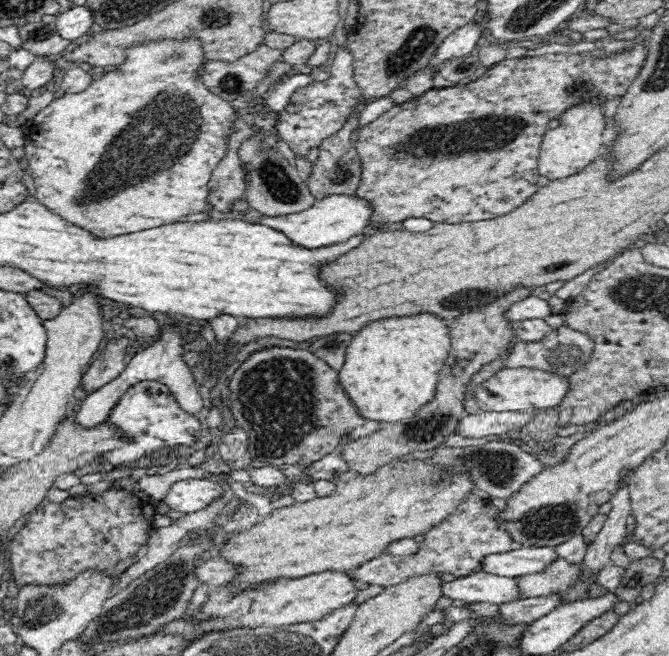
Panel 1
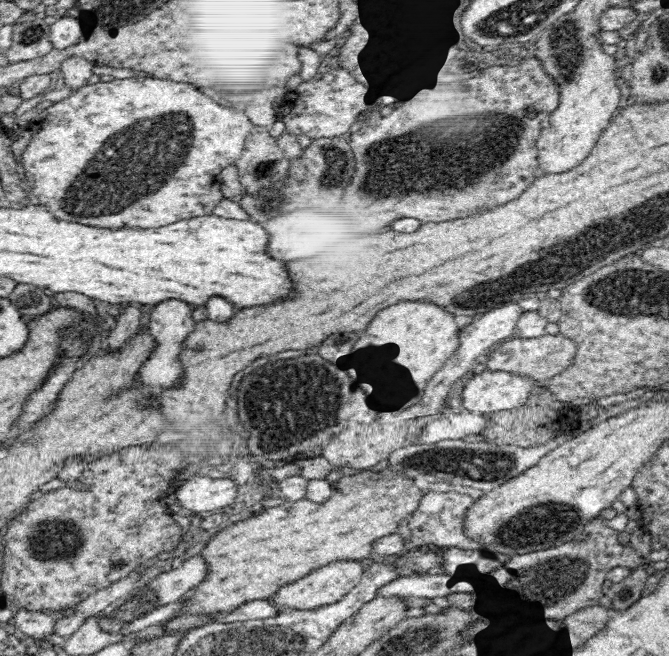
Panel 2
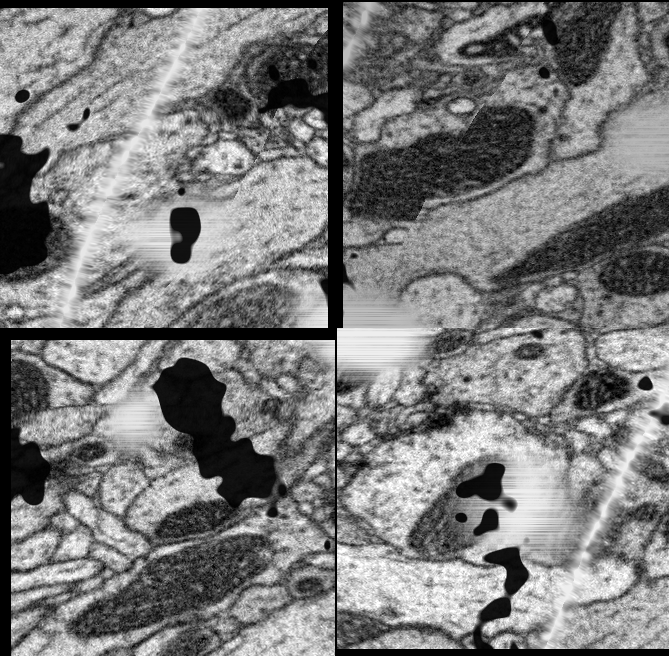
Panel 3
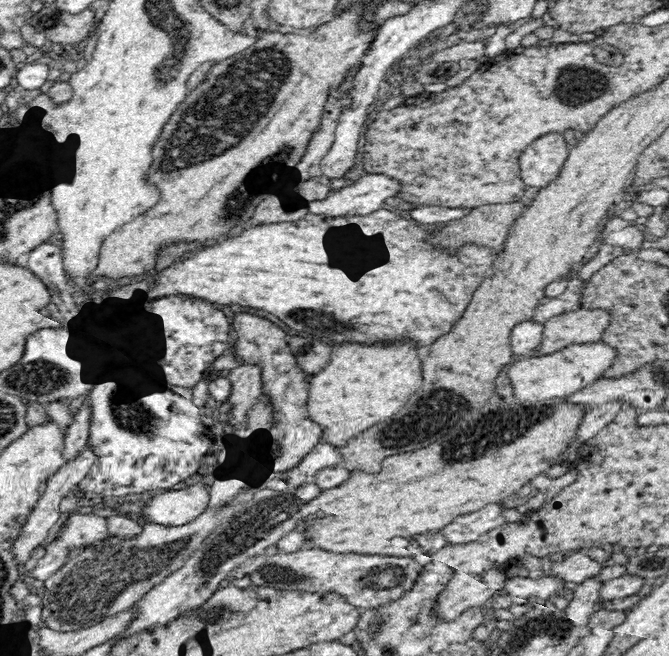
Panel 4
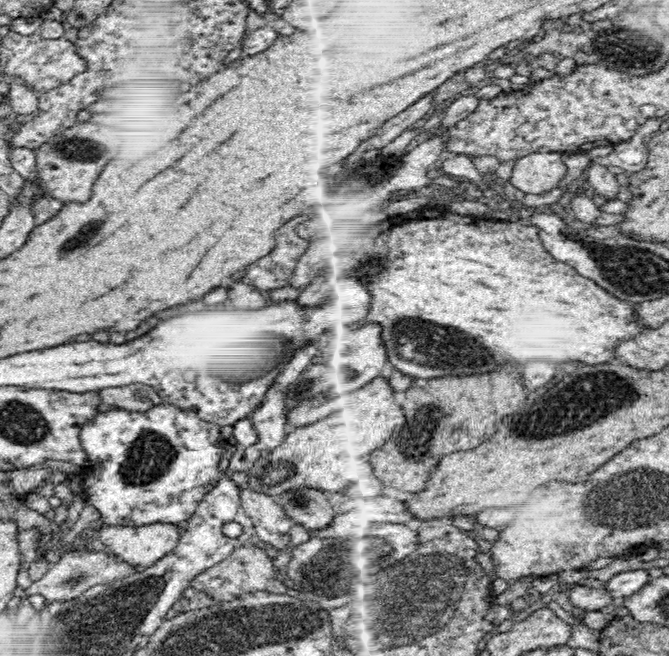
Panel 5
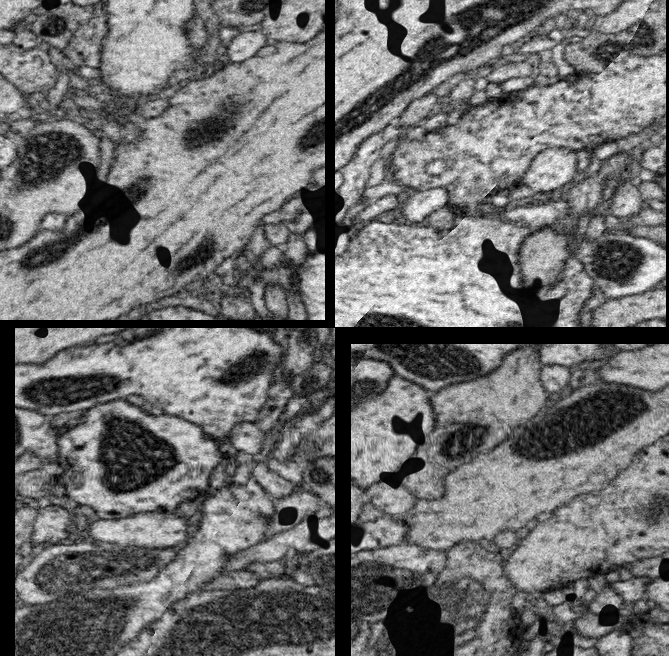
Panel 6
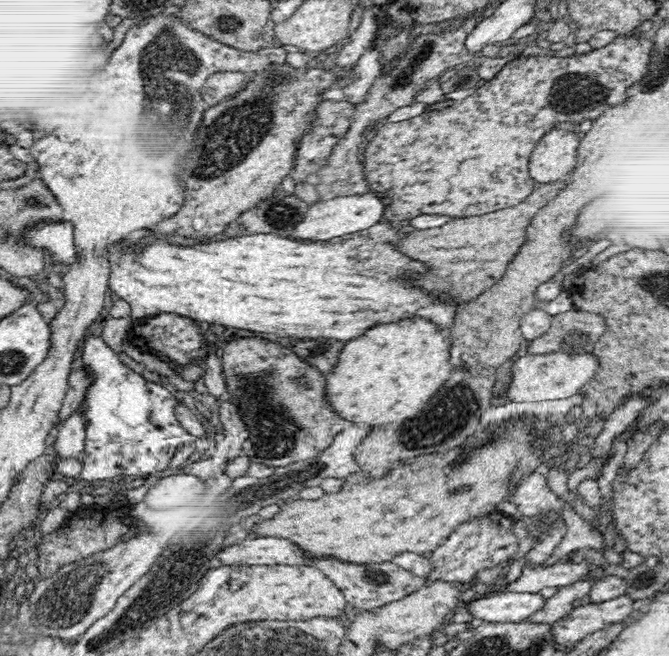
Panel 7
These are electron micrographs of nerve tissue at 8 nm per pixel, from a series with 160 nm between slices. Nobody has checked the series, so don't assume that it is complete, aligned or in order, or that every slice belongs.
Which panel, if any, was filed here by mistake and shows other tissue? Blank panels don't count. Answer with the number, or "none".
none

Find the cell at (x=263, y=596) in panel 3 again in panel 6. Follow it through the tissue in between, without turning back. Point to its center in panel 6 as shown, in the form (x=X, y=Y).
(x=660, y=637)

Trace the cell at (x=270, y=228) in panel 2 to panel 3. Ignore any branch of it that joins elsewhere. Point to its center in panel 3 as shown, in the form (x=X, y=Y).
(x=607, y=580)

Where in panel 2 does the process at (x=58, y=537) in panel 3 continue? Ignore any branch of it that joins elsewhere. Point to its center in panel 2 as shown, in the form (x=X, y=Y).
(x=325, y=586)

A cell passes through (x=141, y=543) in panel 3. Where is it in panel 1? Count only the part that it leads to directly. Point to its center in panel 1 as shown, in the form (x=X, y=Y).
(x=521, y=561)

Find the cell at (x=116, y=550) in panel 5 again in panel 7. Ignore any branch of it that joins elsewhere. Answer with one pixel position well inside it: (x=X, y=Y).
(x=178, y=490)

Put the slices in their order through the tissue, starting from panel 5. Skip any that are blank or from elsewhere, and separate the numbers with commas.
5, 6, 4, 7, 1, 2, 3

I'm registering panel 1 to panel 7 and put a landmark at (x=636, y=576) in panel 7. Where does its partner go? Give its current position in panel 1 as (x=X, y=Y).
(x=637, y=570)

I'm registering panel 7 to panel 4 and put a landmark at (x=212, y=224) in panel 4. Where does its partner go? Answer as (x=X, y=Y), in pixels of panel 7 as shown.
(x=210, y=237)

